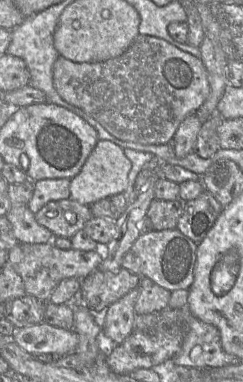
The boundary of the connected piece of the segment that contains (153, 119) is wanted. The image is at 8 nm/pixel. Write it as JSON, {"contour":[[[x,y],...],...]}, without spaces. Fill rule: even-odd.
{"contour":[[[139,34],[123,54],[102,62],[76,63],[59,55],[52,71],[53,86],[63,100],[82,109],[114,137],[147,145],[171,144],[181,122],[196,113],[210,93],[200,58],[149,35]]]}

